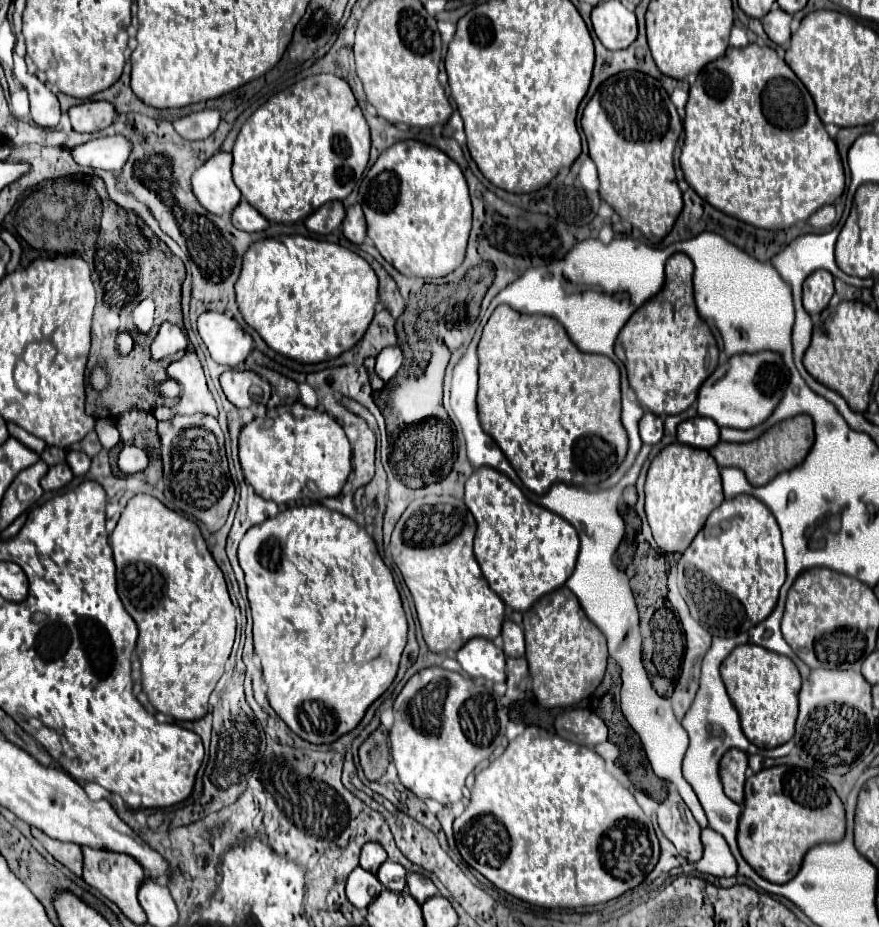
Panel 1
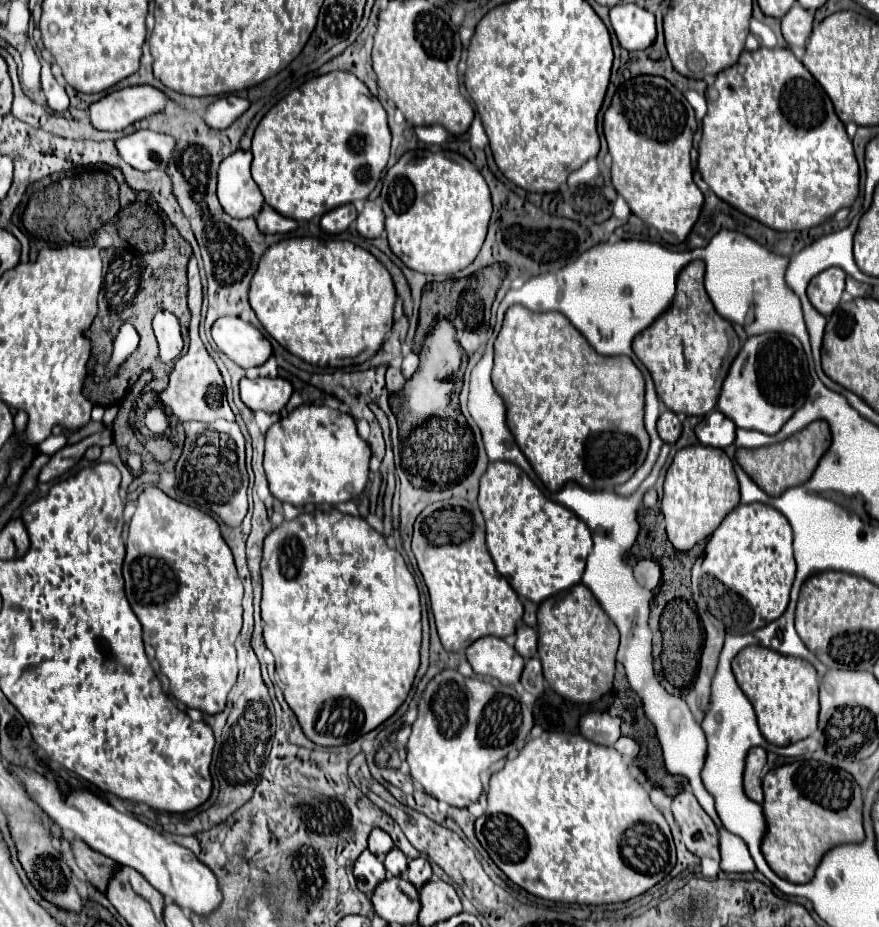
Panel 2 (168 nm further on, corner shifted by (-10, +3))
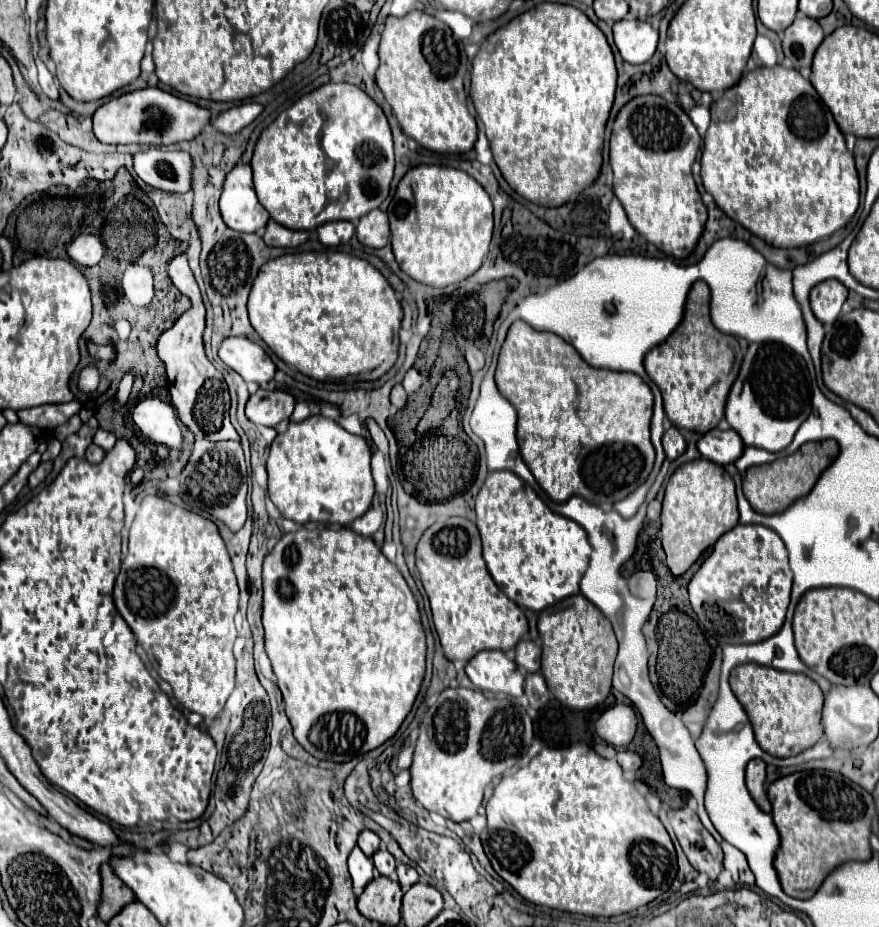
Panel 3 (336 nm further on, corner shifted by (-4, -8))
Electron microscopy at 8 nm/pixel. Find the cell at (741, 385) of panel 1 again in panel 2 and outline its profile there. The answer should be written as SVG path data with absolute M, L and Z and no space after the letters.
M760 334L748 338L734 358L722 384L718 410L738 428L776 434L792 416L792 412L804 404L810 386L812 378L800 340L788 334Z

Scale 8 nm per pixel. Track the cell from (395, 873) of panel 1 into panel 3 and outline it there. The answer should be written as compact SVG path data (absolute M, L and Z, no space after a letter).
M378 849L378 851L372 855L372 861L374 861L374 867L378 869L380 875L386 875L386 877L390 877L390 879L396 879L396 875L394 875L396 863L394 863L394 857L392 857L386 849Z

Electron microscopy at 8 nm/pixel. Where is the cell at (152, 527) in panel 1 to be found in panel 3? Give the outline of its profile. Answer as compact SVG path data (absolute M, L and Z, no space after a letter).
M148 495L130 527L126 563L122 561L114 585L114 605L146 653L154 655L158 675L170 683L178 703L206 719L214 719L222 711L234 689L236 659L232 647L238 635L234 615L239 610L239 598L232 561L216 523L164 497Z

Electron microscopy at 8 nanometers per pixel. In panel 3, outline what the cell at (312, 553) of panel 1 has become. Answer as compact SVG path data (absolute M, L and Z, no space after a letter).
M332 527L332 529L300 529L296 533L284 533L282 539L276 543L276 547L266 555L264 559L264 613L262 623L266 631L266 653L272 661L274 673L278 677L278 687L284 695L286 715L292 723L296 741L316 759L334 761L334 763L346 763L352 759L358 759L366 755L368 751L380 747L384 741L396 735L408 713L412 711L412 705L420 693L424 673L426 673L426 635L418 611L418 603L396 569L394 563L390 563L382 551L376 547L376 543L370 537L362 537L354 533L352 529L344 527Z

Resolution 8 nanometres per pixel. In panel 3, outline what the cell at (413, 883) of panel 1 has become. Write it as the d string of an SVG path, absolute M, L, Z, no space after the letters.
M398 863L398 865L396 865L396 873L398 873L398 883L400 883L400 887L402 887L404 891L418 881L418 873L416 873L416 869L410 867L410 865Z

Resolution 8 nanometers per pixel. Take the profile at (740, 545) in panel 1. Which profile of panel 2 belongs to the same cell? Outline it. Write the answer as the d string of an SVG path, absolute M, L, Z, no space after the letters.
M738 504L714 530L704 554L694 562L692 594L716 628L726 634L748 634L774 622L786 610L794 572L792 528L786 516L768 504Z

